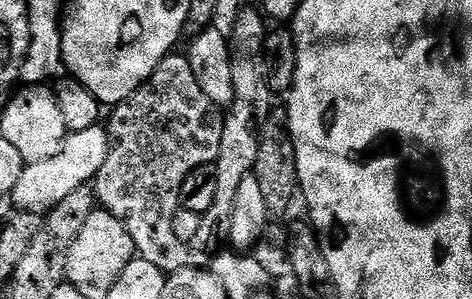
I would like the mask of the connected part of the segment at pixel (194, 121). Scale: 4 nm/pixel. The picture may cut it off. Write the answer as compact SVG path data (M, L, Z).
M171 54L159 62L158 69L147 78L145 84L140 85L121 104L113 105L111 112L114 113L108 123L108 158L104 158L104 166L100 166L98 175L92 181L97 203L124 222L141 259L152 262L152 266L167 274L191 267L195 263L194 256L189 252L191 249L182 244L180 238L176 238L172 222L180 207L180 190L184 186L184 178L188 178L192 170L205 164L214 164L218 159L226 125L223 109L212 102L204 90L200 90L200 82L196 82L196 74L192 74L189 59L185 55Z

